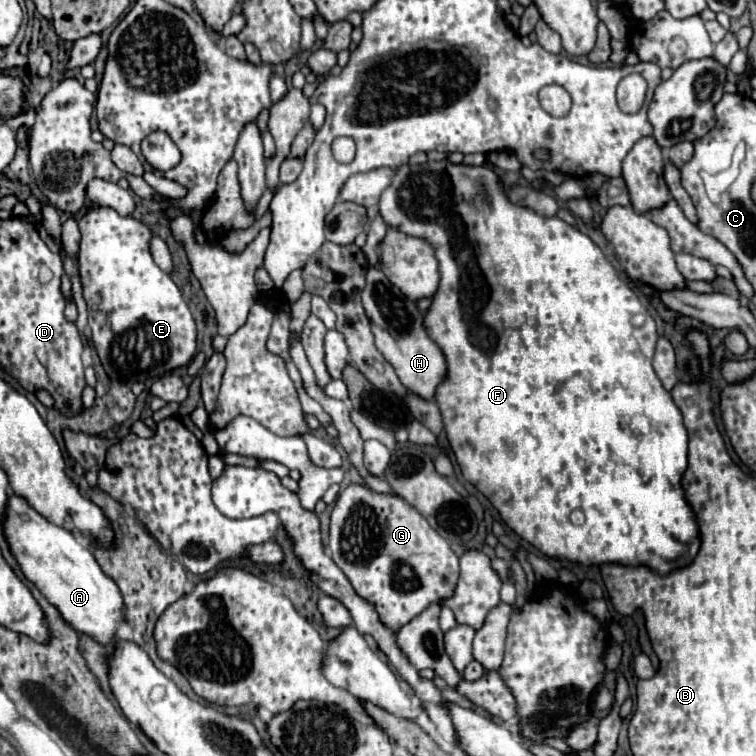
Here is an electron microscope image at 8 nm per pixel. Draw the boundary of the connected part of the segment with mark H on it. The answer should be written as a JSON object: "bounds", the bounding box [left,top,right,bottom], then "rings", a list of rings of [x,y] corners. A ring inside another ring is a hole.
{"bounds":[362,266,444,400],"rings":[[[370,266],[366,272],[366,288],[362,292],[362,304],[366,316],[376,332],[376,348],[392,364],[400,382],[416,396],[430,400],[434,398],[436,384],[444,380],[444,354],[438,344],[424,332],[424,314],[418,310],[416,302],[408,300],[380,268]],[[382,328],[382,330],[380,330]]]}

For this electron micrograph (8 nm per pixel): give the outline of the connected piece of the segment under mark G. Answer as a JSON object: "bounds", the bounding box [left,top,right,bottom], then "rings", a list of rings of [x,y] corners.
{"bounds":[330,484,458,632],"rings":[[[350,484],[336,500],[330,518],[330,556],[346,574],[356,594],[374,606],[380,622],[392,632],[398,632],[430,604],[448,600],[458,582],[458,556],[450,550],[448,540],[444,540],[406,500],[378,494],[364,484]]]}

